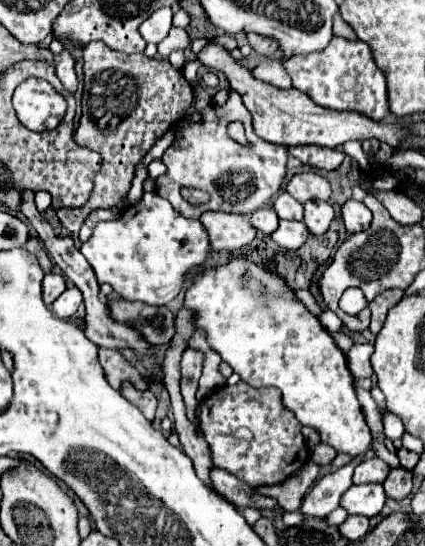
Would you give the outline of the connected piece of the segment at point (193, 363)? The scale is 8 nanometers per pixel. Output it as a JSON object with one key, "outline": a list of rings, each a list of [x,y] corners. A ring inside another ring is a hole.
{"outline":[[[188,348],[182,356],[182,396],[186,402],[186,410],[188,410],[188,420],[198,424],[198,400],[194,398],[196,394],[196,386],[198,386],[198,378],[202,372],[202,354],[198,350]]]}

